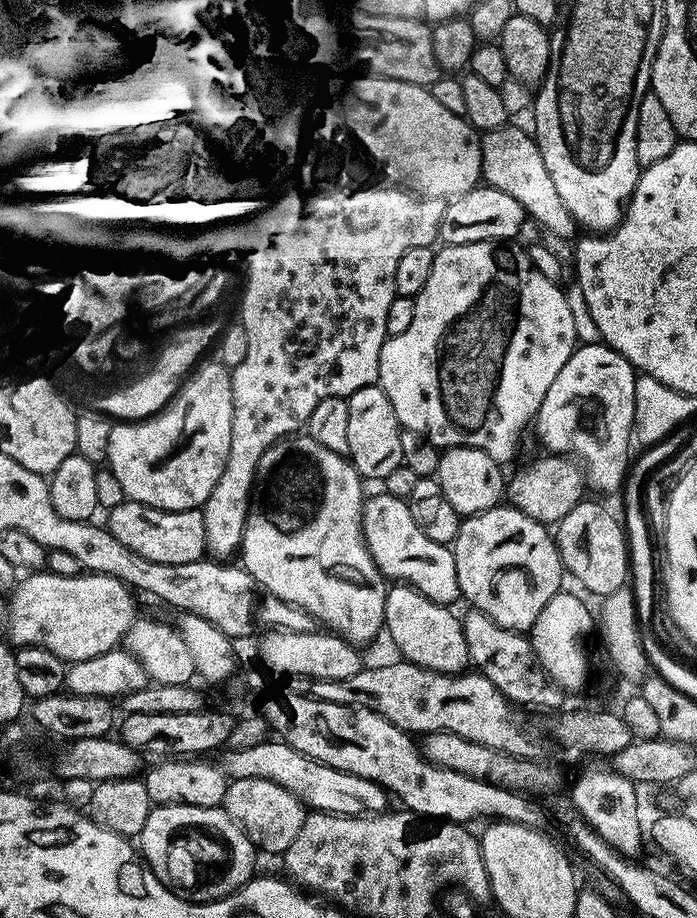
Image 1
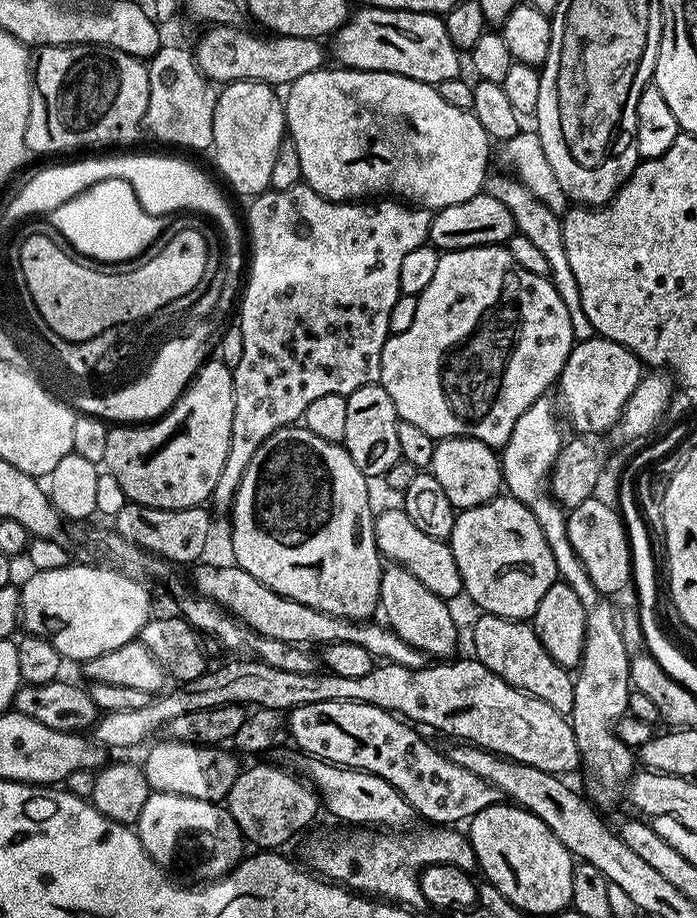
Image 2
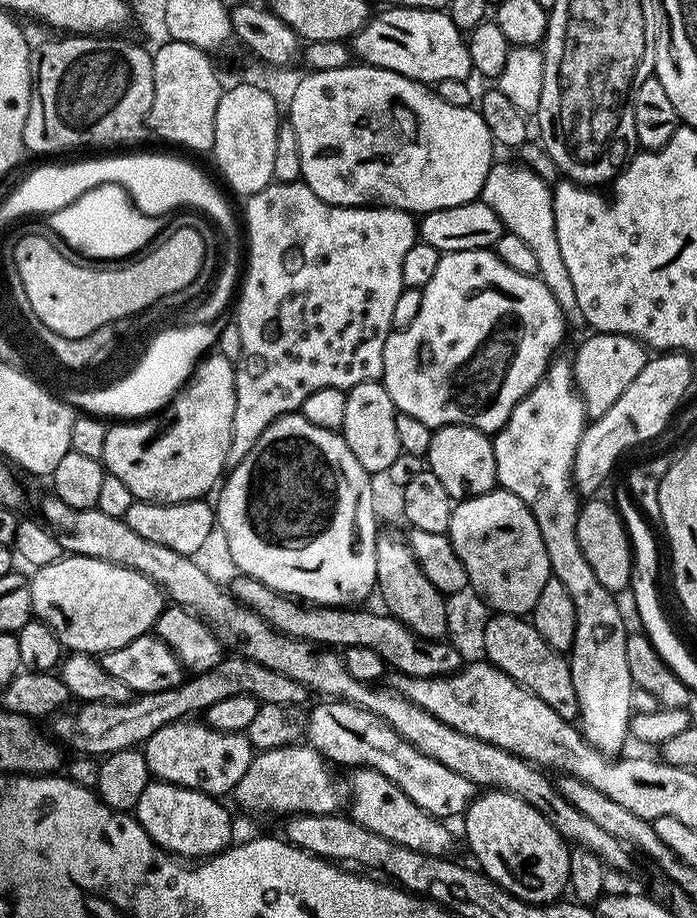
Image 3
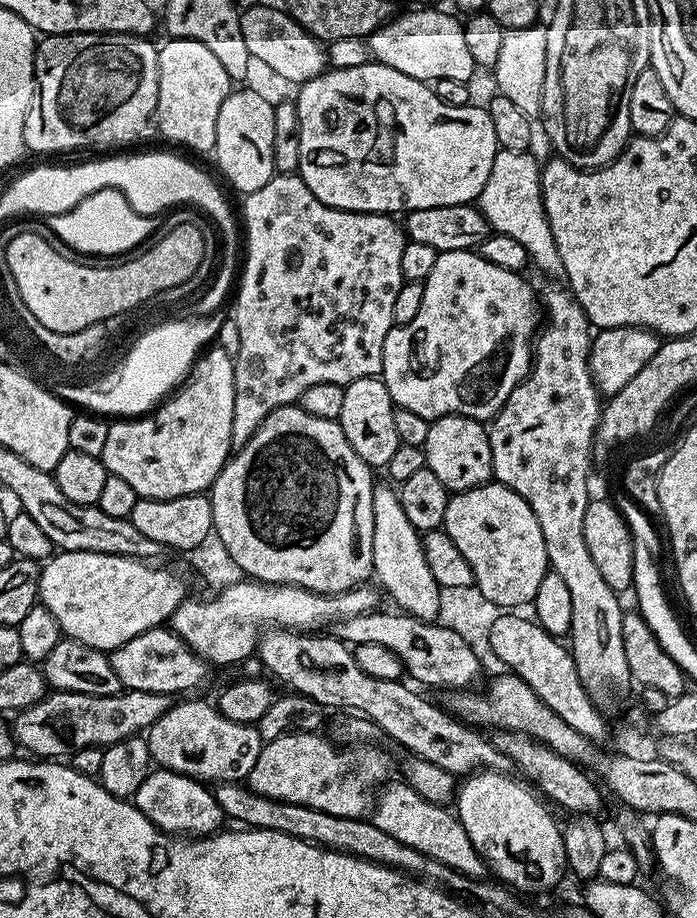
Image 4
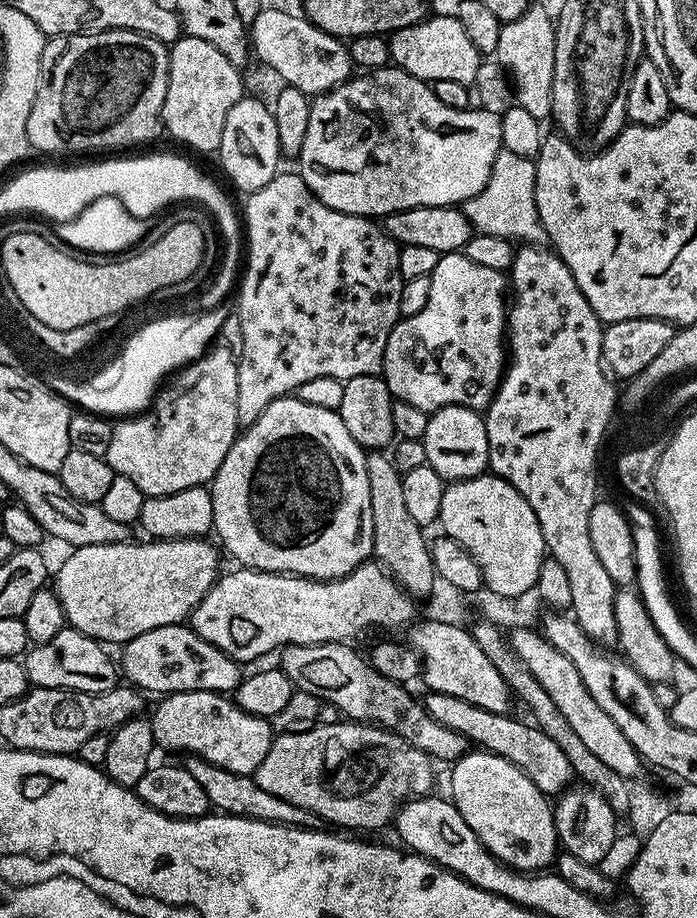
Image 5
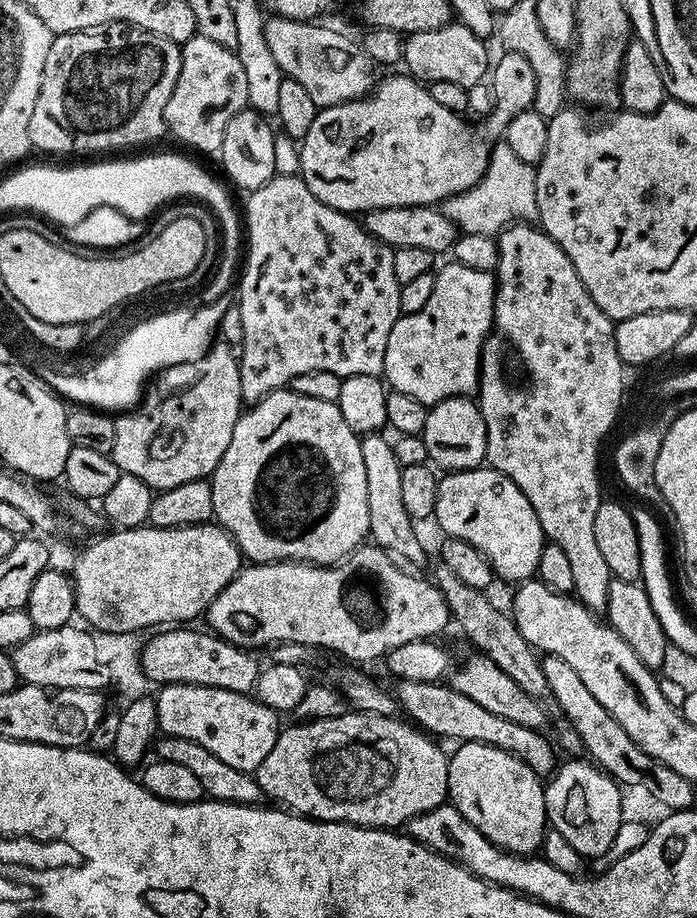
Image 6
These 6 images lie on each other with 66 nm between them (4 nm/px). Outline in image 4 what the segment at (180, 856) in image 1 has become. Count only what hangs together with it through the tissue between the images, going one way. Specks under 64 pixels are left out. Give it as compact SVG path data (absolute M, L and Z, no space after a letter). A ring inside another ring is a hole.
M157 767L138 786L134 803L154 826L177 838L203 838L212 835L225 823L226 817L216 801L215 791L207 783Z

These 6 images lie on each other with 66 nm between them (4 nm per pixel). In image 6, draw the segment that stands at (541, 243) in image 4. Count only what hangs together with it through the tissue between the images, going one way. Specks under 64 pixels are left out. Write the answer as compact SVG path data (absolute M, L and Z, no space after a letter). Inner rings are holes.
M498 142L492 147L486 174L482 174L480 181L470 186L470 190L443 201L442 211L461 233L486 234L490 237L503 232L509 224L535 221L538 217L536 169L515 156L508 144Z

